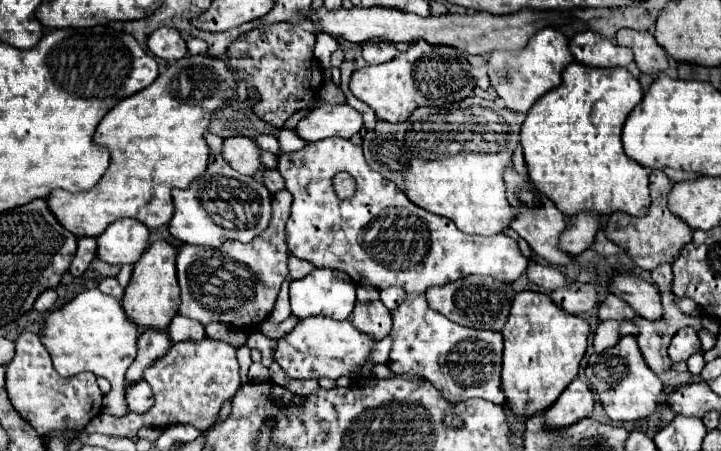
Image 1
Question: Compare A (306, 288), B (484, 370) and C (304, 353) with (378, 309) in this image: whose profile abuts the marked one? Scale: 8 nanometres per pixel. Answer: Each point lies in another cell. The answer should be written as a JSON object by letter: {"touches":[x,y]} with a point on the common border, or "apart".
{"A":{"touches":[352,309]},"B":{"touches":[392,322]},"C":{"touches":[361,331]}}

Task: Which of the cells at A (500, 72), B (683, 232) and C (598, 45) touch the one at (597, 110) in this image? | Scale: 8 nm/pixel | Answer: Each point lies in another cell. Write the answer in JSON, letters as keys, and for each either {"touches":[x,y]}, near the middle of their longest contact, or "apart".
{"A":{"touches":[551,89]},"B":{"touches":[632,215]},"C":{"touches":[600,67]}}

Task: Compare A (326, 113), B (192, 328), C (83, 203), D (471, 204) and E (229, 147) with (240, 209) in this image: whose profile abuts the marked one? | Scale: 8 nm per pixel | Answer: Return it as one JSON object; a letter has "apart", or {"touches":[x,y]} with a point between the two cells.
{"A":"apart","B":"apart","C":{"touches":[182,188]},"D":"apart","E":{"touches":[234,169]}}

